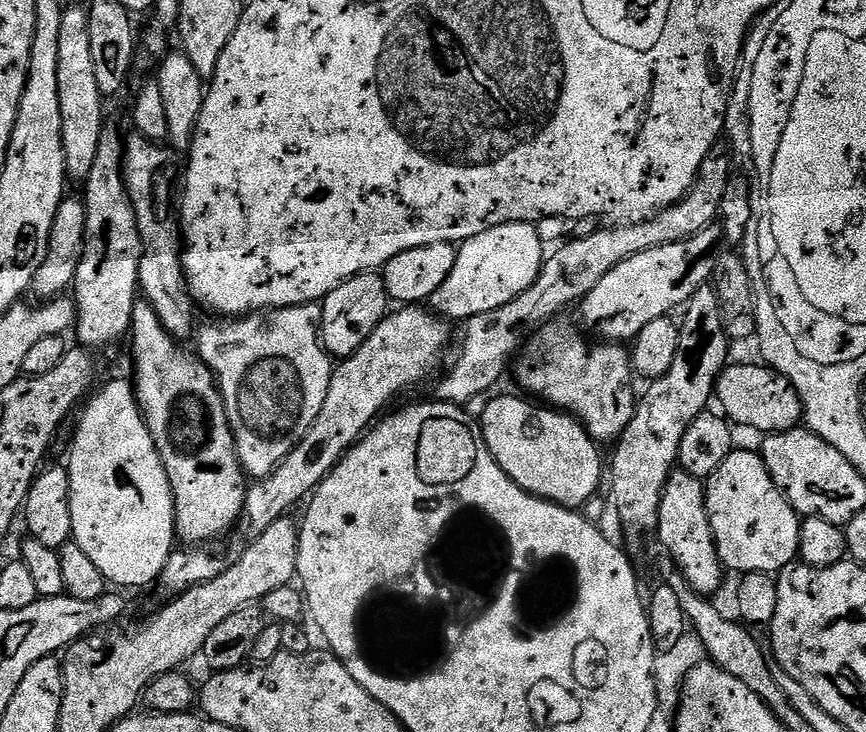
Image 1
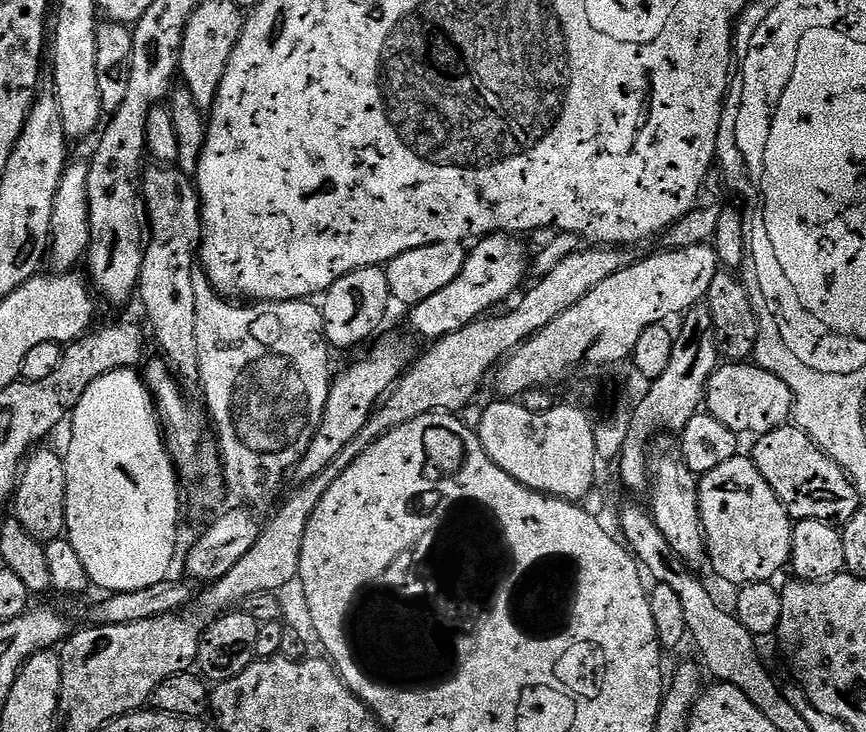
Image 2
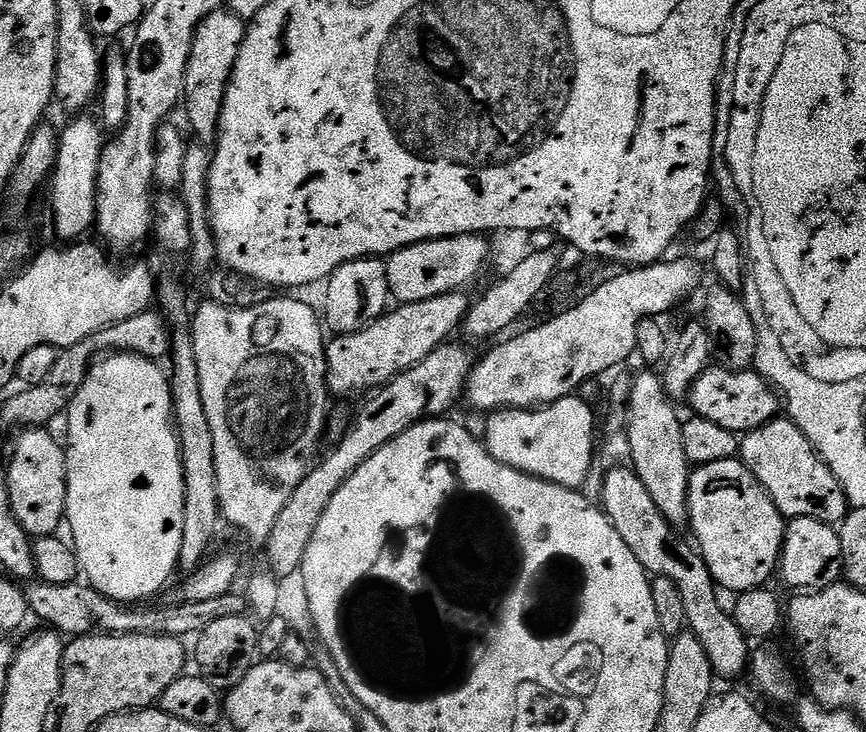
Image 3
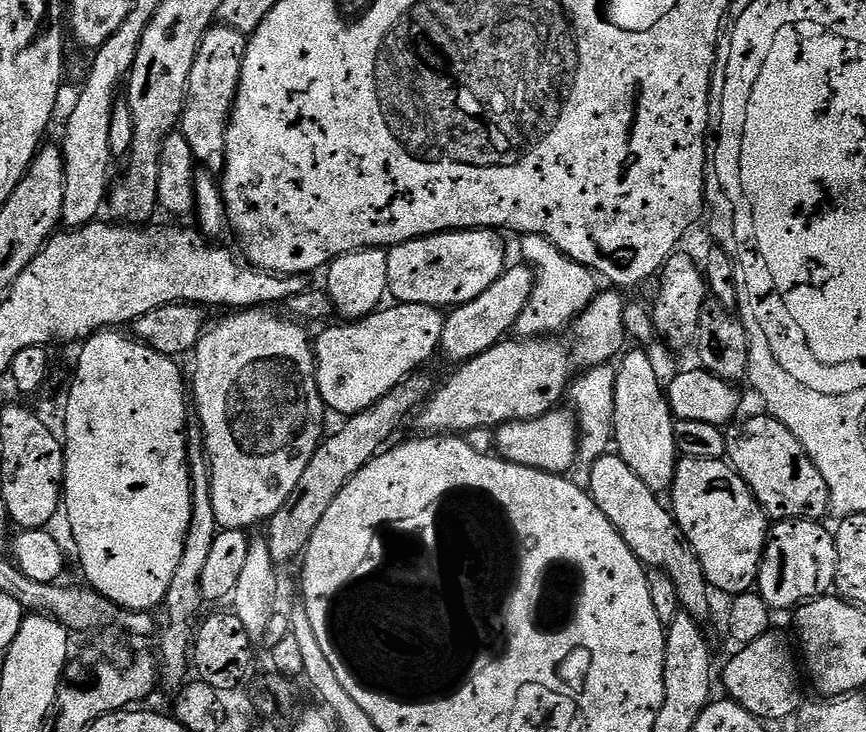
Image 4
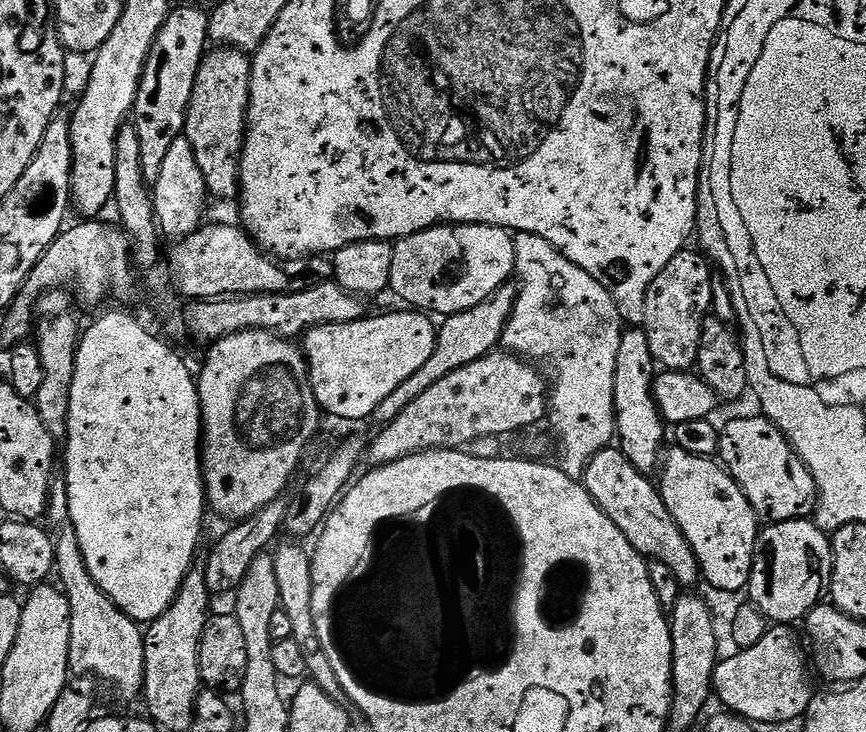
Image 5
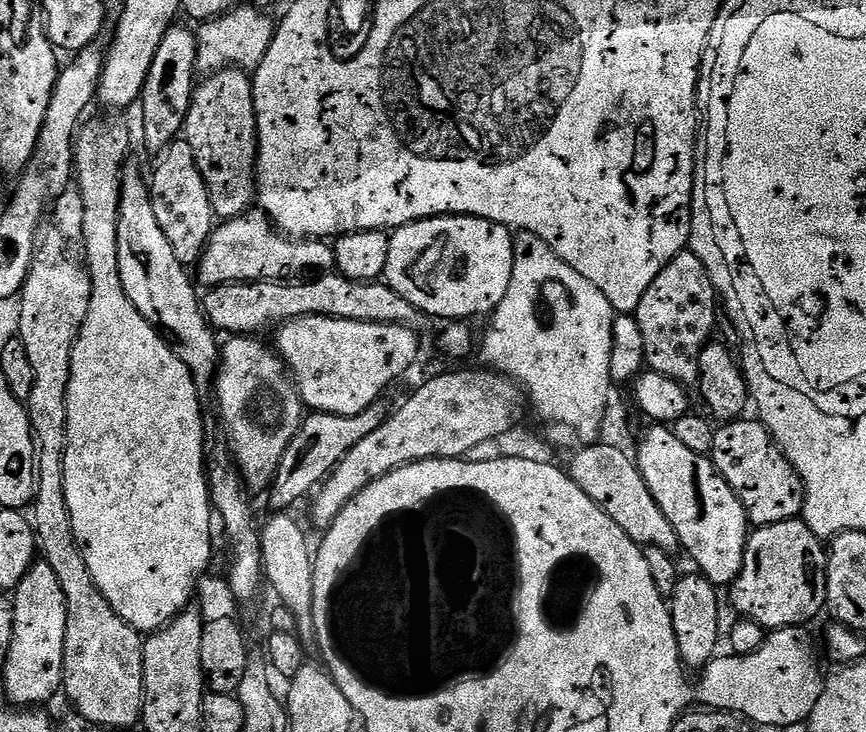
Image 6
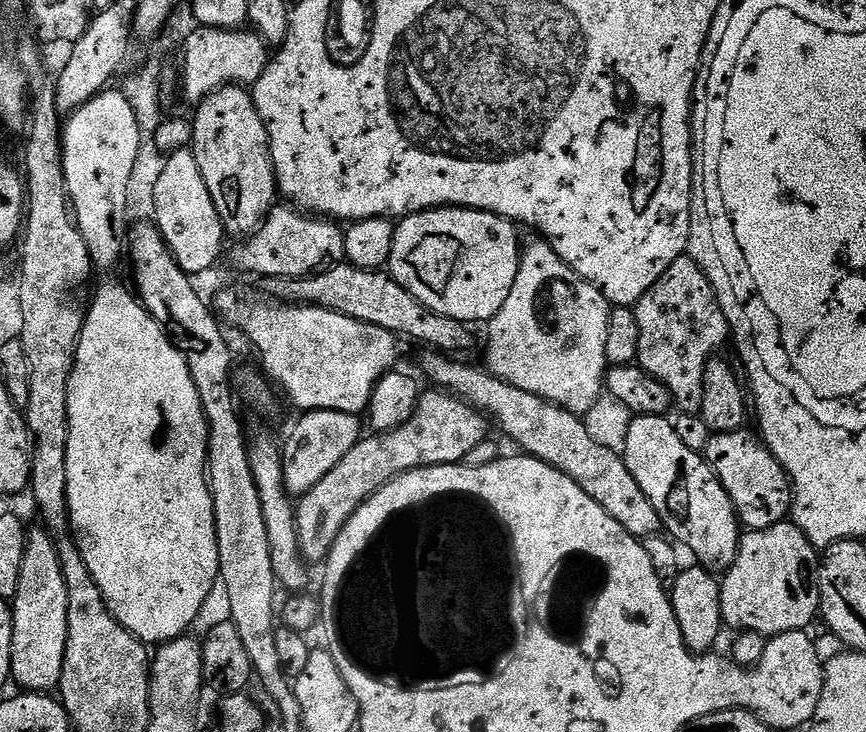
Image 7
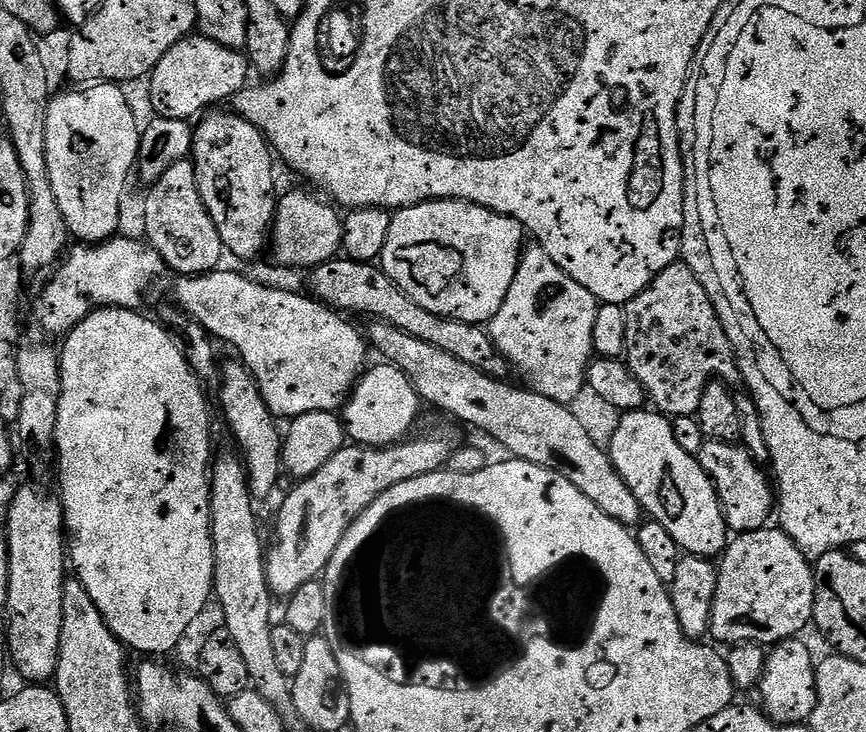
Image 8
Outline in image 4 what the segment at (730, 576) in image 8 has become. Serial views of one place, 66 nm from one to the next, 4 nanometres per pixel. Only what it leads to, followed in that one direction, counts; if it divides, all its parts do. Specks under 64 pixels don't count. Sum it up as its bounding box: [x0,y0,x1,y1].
[758,520,838,610]

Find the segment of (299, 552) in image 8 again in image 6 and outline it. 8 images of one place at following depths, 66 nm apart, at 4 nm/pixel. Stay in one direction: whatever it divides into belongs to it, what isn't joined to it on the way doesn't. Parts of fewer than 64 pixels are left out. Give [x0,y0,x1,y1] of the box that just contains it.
[312,372,526,530]

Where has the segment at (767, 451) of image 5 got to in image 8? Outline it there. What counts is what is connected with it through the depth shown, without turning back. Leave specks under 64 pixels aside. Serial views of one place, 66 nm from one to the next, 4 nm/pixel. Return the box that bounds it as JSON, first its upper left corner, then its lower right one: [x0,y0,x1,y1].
[698,440,778,533]

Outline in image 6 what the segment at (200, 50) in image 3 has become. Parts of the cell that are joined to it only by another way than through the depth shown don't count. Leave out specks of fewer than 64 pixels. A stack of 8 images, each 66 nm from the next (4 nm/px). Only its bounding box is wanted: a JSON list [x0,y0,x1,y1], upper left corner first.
[182,68,258,221]

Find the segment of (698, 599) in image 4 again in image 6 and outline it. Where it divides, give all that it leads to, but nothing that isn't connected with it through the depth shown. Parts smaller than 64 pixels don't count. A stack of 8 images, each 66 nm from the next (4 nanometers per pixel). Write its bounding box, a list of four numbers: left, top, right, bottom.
[566,442,680,553]

